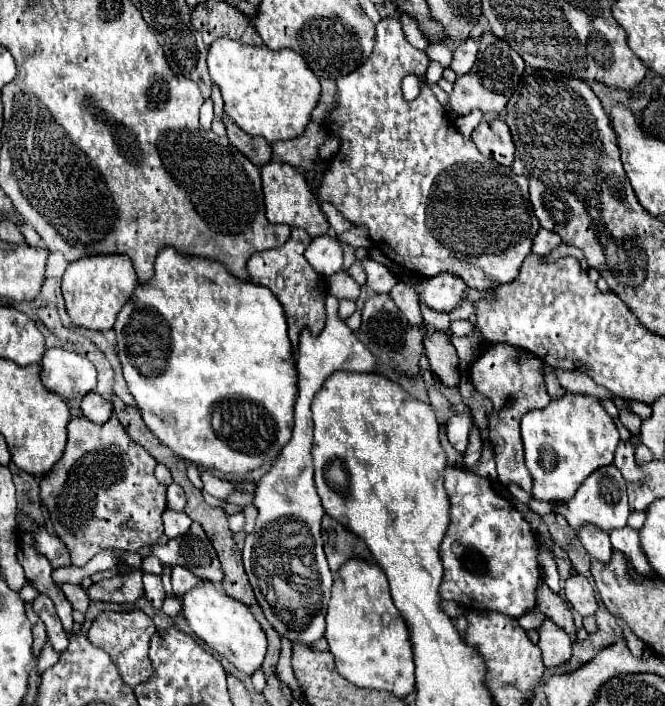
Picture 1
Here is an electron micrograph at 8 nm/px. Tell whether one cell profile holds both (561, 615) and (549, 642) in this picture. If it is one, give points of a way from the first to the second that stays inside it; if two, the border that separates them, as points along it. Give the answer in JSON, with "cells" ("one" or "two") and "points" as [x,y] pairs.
{"cells":"two","points":[[545,617],[549,617],[557,626],[563,627],[564,631],[573,639],[573,642]]}

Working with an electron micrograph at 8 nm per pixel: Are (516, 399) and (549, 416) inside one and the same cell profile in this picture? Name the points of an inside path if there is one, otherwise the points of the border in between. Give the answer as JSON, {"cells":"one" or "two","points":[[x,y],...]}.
{"cells":"two","points":[[531,492],[533,479],[525,464],[525,451],[523,439],[521,438],[521,420],[528,411],[543,409],[551,400]]}

